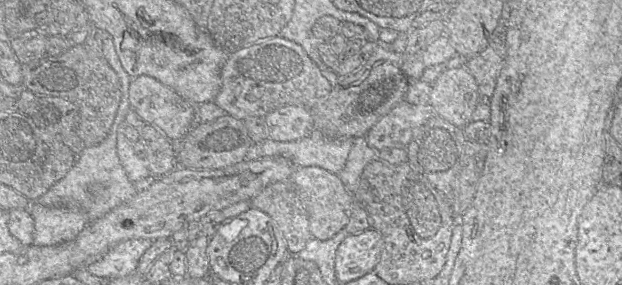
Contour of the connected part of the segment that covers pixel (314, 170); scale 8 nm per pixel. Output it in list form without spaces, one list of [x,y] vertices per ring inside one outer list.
[[[304,166],[295,169],[291,181],[307,211],[313,238],[328,240],[345,228],[353,208],[354,196],[345,188],[338,174],[318,166]]]

